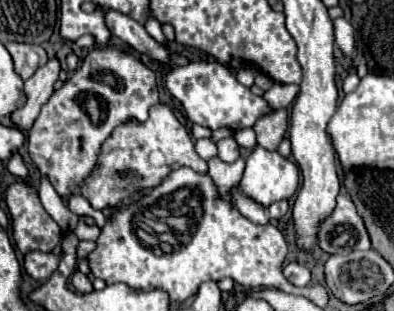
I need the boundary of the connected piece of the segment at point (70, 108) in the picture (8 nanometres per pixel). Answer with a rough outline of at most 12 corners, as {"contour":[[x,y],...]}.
{"contour":[[96,48],[28,130],[60,196],[158,102],[134,54]]}

